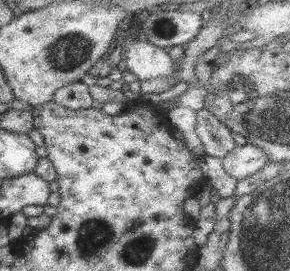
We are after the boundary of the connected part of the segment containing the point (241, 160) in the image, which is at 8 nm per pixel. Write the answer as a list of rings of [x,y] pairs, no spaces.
[[[246,142],[236,145],[222,158],[222,167],[229,176],[241,180],[255,174],[268,160],[263,150]]]

